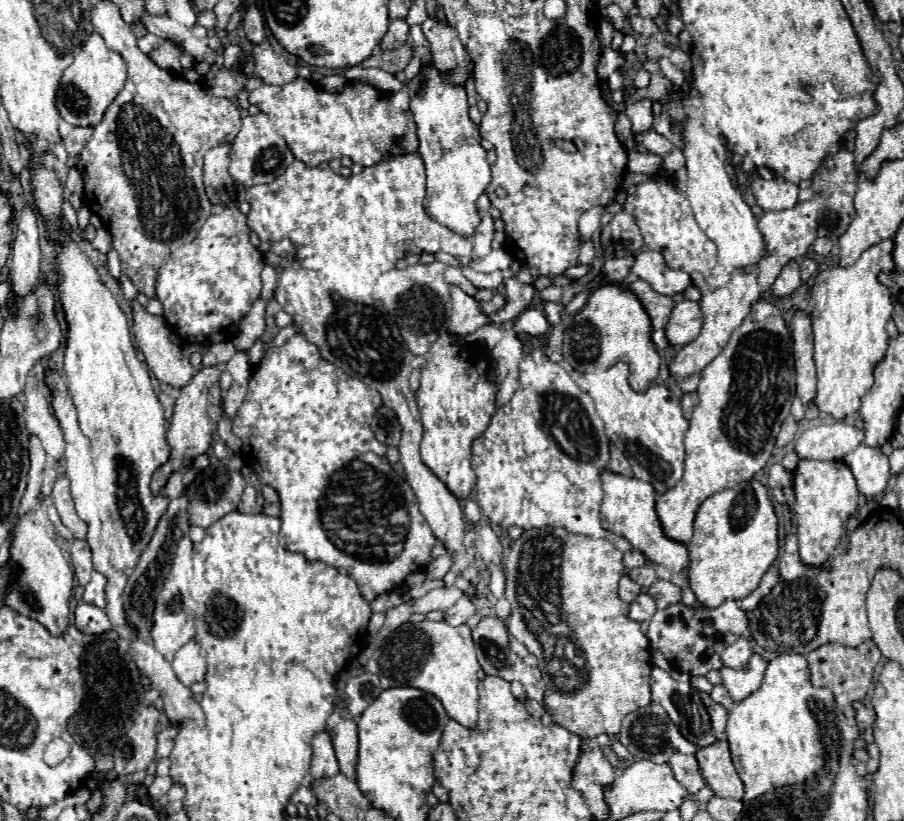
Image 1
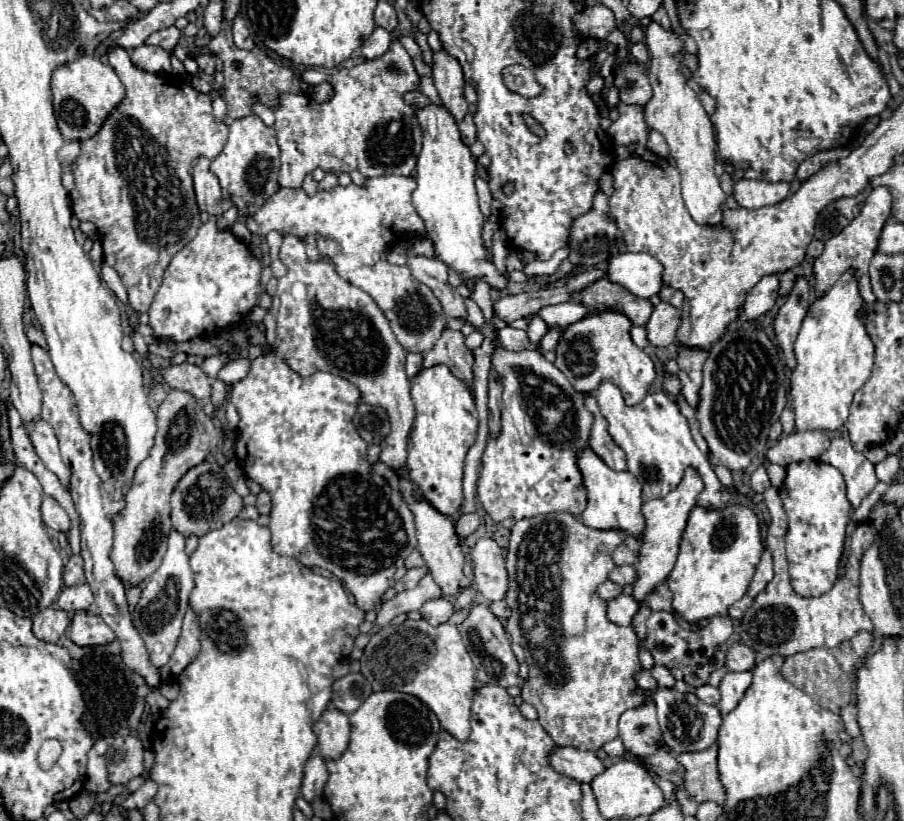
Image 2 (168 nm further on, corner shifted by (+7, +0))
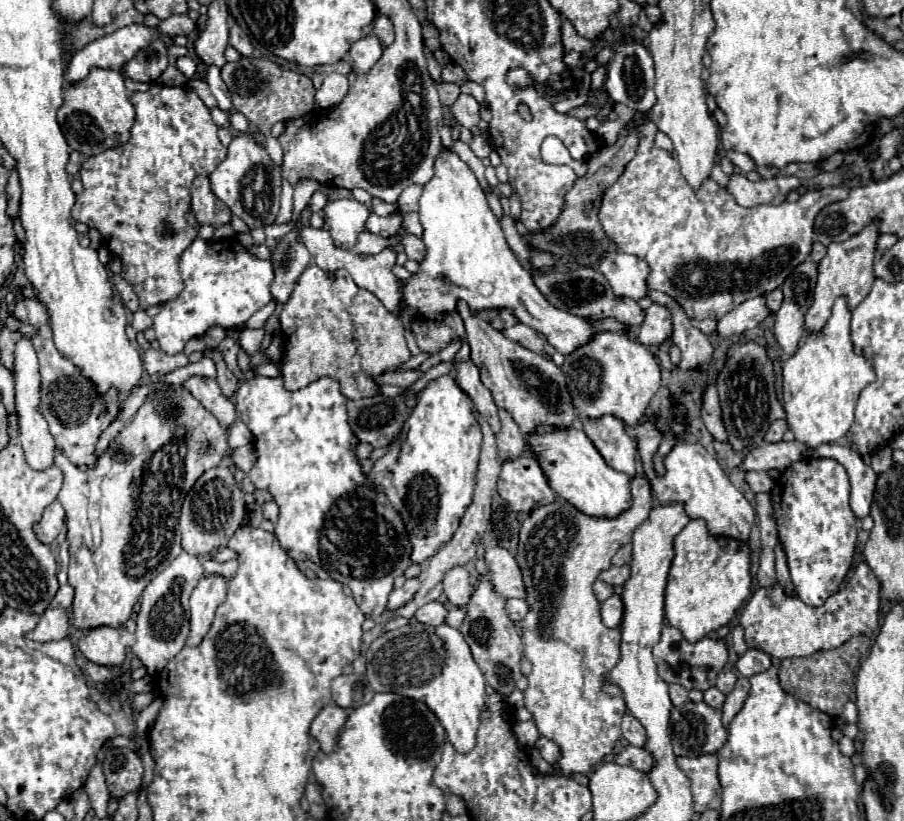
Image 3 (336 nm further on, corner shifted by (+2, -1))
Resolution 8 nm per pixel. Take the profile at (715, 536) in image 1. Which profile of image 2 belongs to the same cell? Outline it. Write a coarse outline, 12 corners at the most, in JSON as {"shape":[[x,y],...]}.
{"shape":[[693,506],[667,584],[687,622],[727,614],[763,554],[757,514]]}

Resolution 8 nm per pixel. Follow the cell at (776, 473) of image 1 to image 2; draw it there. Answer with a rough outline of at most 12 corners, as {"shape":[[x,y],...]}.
{"shape":[[765,466],[751,474],[751,488],[765,492],[769,482]]}

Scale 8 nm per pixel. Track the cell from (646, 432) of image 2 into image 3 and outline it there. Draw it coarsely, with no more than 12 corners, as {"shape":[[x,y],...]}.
{"shape":[[654,423],[626,427],[660,503],[746,545],[754,507],[702,445],[678,443],[656,475]]}

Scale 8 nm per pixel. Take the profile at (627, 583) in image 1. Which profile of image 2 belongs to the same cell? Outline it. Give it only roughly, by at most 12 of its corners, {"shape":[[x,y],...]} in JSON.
{"shape":[[611,582],[599,586],[599,596],[603,600],[613,600],[623,588]]}

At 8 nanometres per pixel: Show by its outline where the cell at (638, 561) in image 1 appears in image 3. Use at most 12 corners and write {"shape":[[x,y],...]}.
{"shape":[[624,545],[612,557],[612,565],[628,565],[632,547]]}

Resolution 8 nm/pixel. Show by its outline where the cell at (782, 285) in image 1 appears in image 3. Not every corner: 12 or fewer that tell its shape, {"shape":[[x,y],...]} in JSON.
{"shape":[[764,297],[748,299],[718,321],[720,337],[754,329],[766,315]]}

